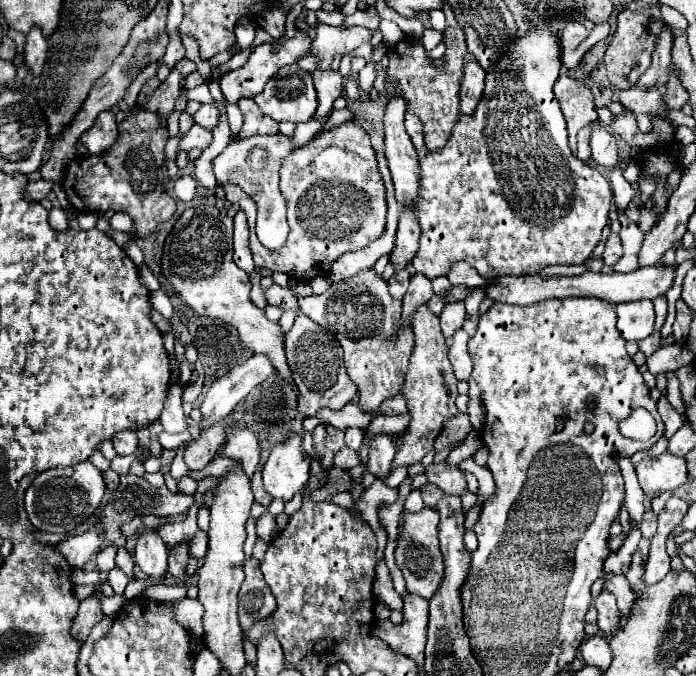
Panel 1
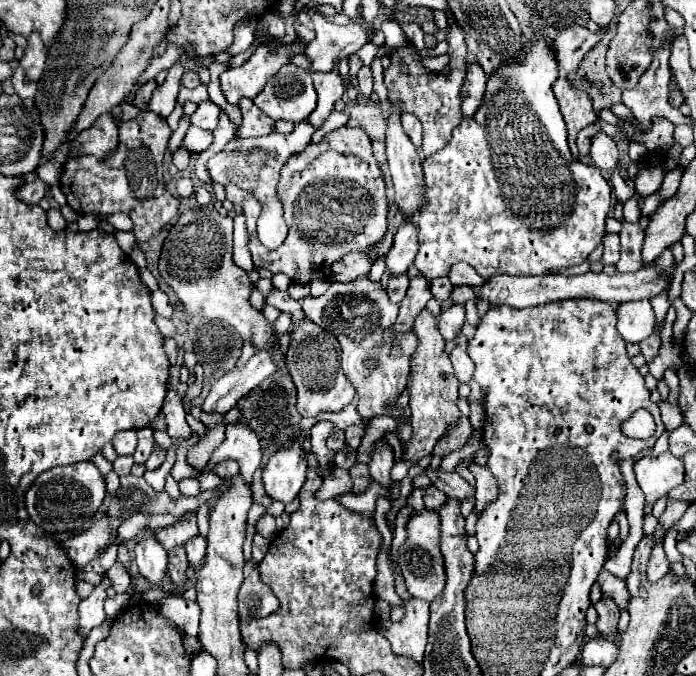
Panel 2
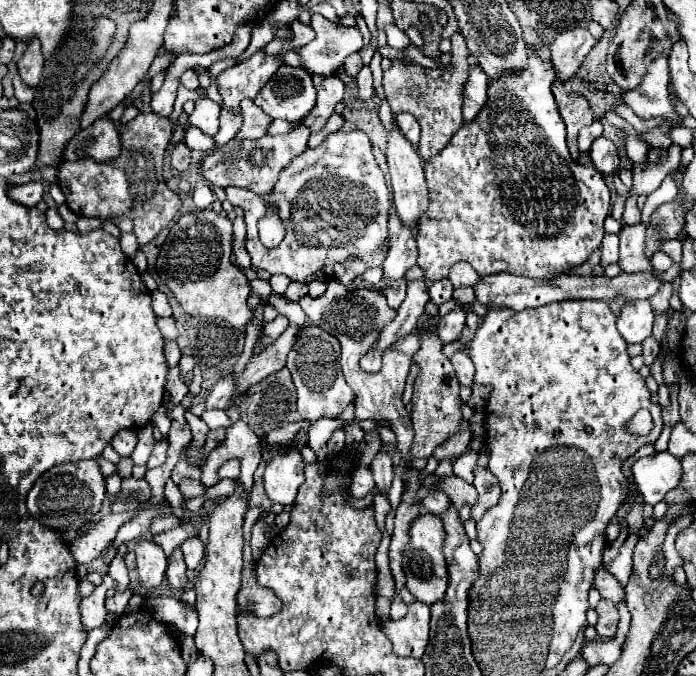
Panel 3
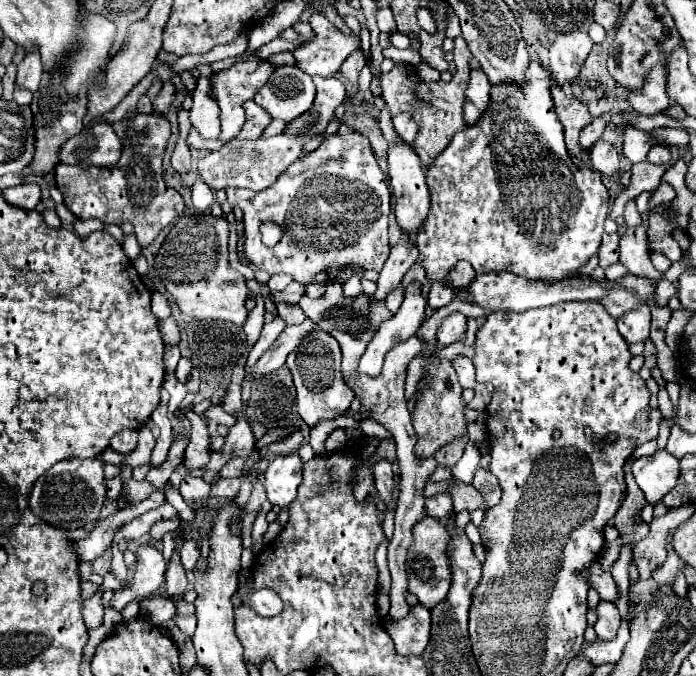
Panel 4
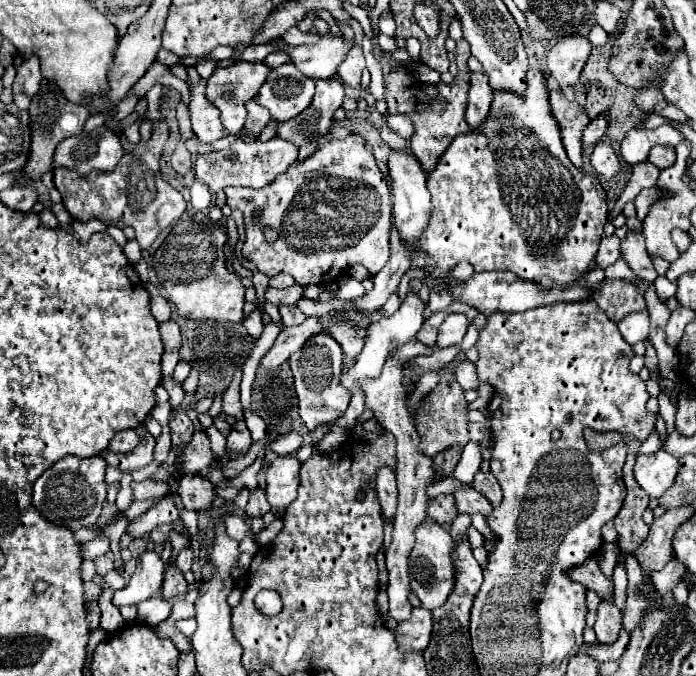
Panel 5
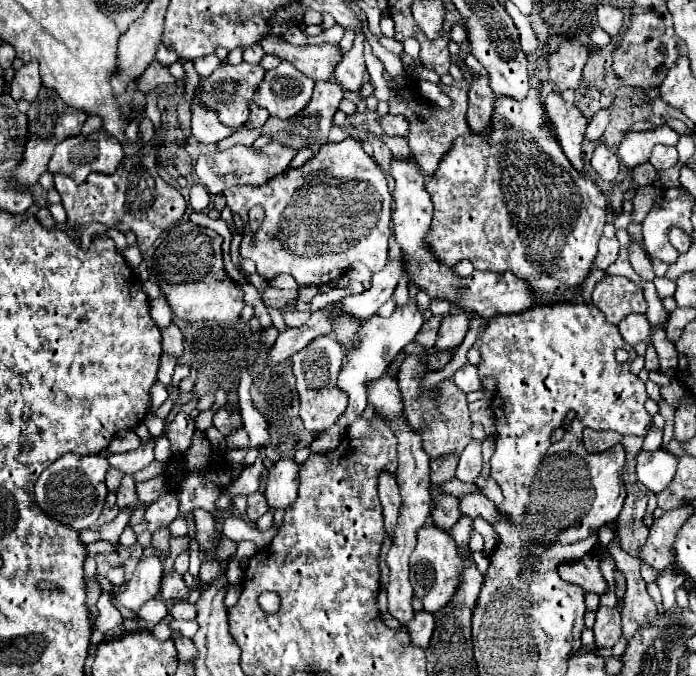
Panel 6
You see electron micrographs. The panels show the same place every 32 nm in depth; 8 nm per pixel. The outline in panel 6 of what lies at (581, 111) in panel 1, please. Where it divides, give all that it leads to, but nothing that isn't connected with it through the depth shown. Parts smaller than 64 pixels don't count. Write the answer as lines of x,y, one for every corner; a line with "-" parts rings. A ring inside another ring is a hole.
550,92
546,96
546,112
548,118
556,130
556,136
560,140
560,146
572,166
582,172
584,160
582,160
582,138
584,138
584,128
588,120
582,116
582,112
574,106
568,104
560,92

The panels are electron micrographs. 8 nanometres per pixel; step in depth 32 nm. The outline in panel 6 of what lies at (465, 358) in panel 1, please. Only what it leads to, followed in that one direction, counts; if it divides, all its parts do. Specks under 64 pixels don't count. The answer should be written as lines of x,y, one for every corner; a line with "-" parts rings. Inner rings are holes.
466,362
462,368
458,368
458,372
454,374
454,380
458,384
458,388
462,388
462,392
474,392
474,390
480,390
480,378
478,378
478,372
476,372
476,366

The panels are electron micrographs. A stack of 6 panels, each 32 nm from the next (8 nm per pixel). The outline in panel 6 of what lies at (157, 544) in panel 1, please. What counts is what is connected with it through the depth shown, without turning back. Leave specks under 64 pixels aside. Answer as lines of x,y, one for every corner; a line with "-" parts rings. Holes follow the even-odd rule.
156,554
142,556
142,560
134,570
134,576
126,584
126,590
116,592
116,602
138,612
138,608
146,600
154,598
160,592
162,576
164,576
164,570
162,570
160,558

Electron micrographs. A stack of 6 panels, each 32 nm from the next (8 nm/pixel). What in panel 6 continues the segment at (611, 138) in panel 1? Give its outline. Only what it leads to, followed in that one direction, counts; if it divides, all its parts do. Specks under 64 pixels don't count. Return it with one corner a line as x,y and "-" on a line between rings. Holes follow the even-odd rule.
600,144
600,146
596,146
594,156
592,156
592,168
600,174
602,180
612,182
620,172
620,162
610,146

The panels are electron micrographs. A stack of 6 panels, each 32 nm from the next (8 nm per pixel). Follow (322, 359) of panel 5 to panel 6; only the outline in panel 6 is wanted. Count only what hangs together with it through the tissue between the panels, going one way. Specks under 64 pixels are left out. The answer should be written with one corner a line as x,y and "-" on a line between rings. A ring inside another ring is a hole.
318,336
304,350
292,356
292,372
296,376
296,390
300,394
300,418
310,432
330,428
346,410
348,394
336,384
344,360
344,350
332,336

